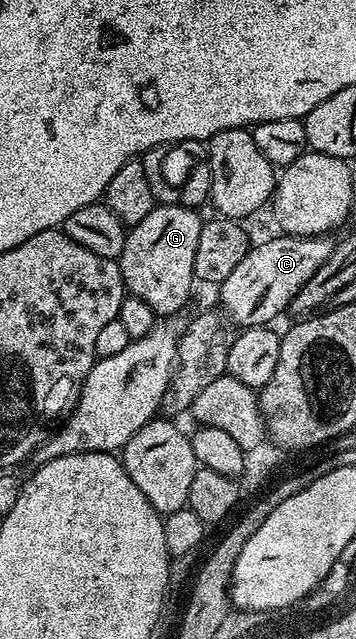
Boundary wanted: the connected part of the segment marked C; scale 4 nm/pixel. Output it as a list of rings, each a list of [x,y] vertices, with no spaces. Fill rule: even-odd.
[[[276,234],[273,240],[265,244],[249,247],[246,258],[242,258],[230,278],[218,285],[223,313],[233,325],[241,329],[258,328],[273,323],[279,312],[289,311],[292,299],[310,282],[310,278],[330,258],[334,247],[333,241],[323,236],[289,236]]]

